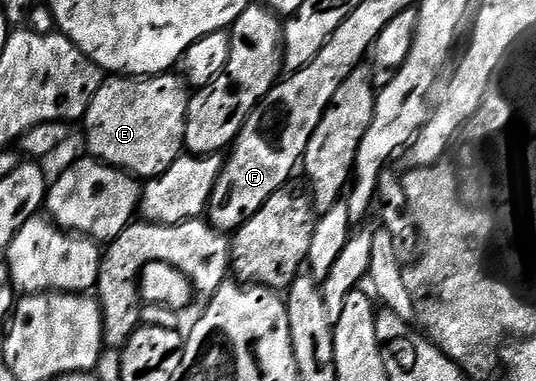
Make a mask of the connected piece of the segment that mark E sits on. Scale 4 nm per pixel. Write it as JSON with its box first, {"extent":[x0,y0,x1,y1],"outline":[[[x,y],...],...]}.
{"extent":[82,72,189,179],"outline":[[[172,72],[139,80],[112,76],[101,81],[82,119],[84,138],[88,141],[87,153],[137,179],[158,177],[185,153],[189,97],[189,87]]]}

